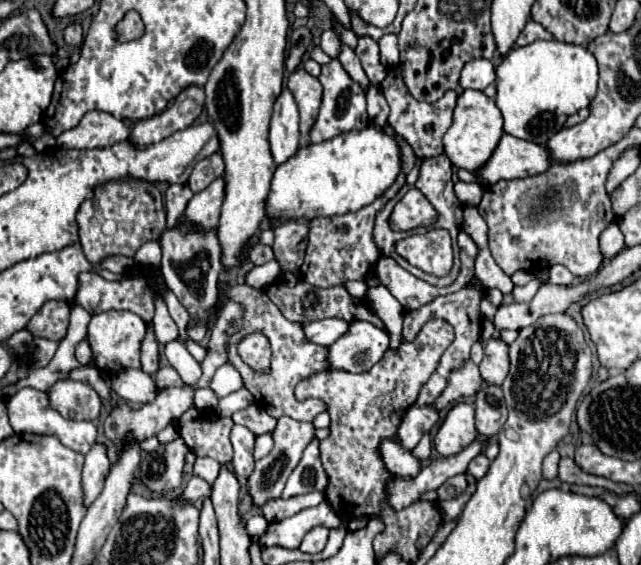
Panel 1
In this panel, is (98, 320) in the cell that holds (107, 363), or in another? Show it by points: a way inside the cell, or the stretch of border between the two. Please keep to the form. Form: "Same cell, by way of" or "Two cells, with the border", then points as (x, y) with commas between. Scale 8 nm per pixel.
Same cell, by way of (106, 342)

